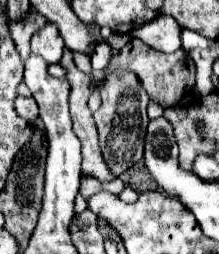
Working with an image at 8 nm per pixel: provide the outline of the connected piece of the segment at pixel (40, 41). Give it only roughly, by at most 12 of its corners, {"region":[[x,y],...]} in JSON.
{"region":[[47,22],[31,38],[31,52],[49,64],[61,60],[63,38]]}

